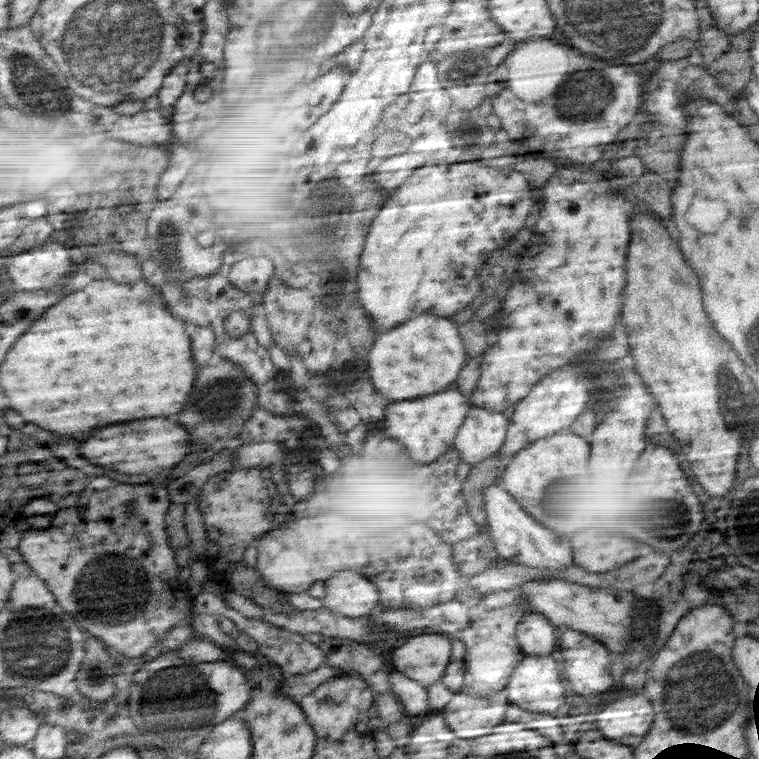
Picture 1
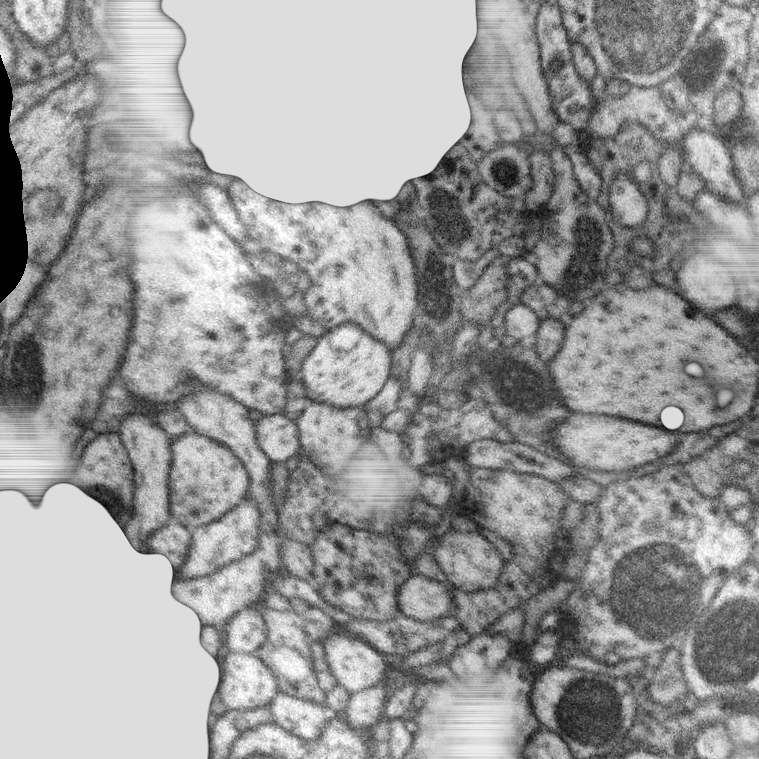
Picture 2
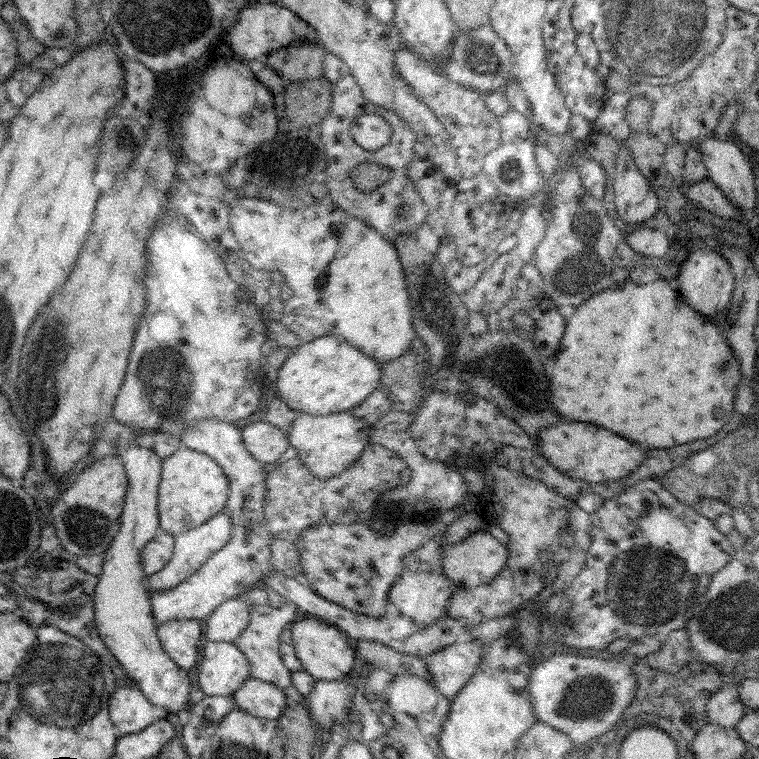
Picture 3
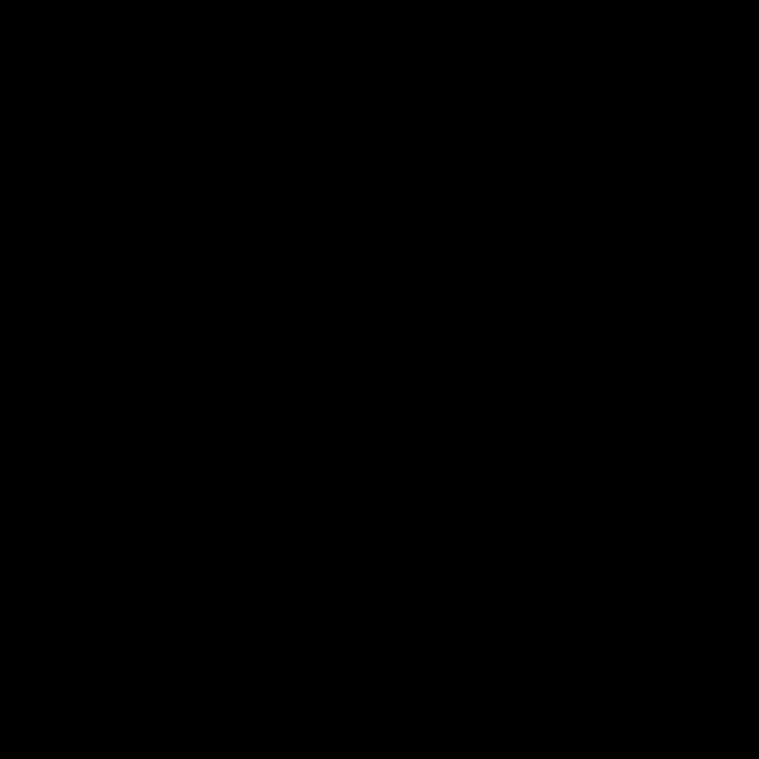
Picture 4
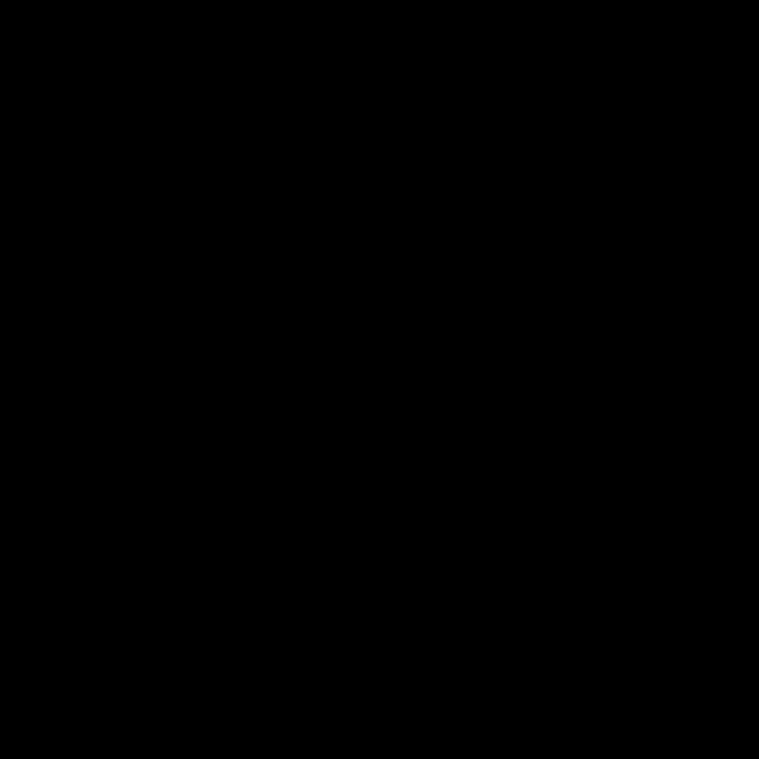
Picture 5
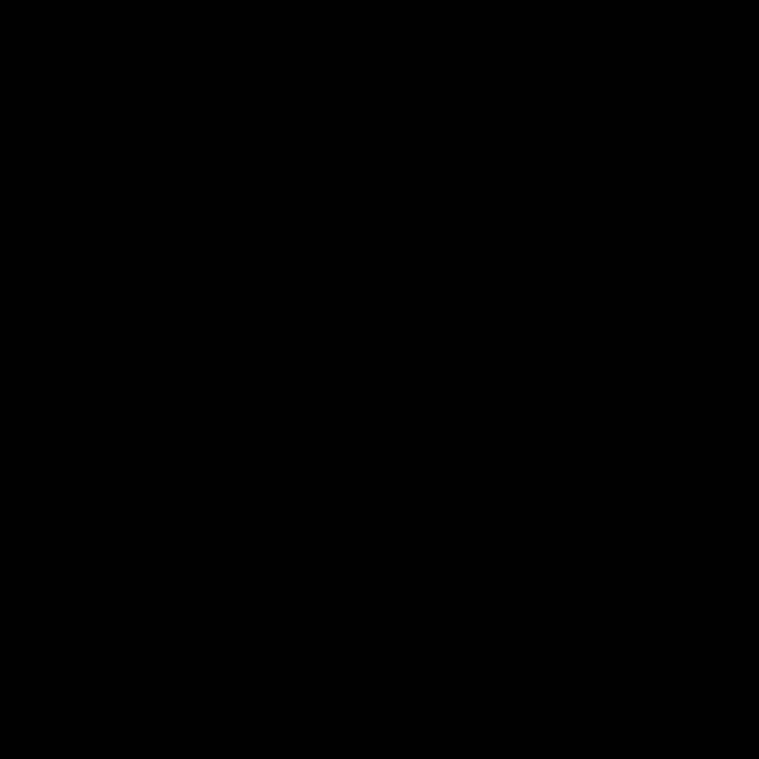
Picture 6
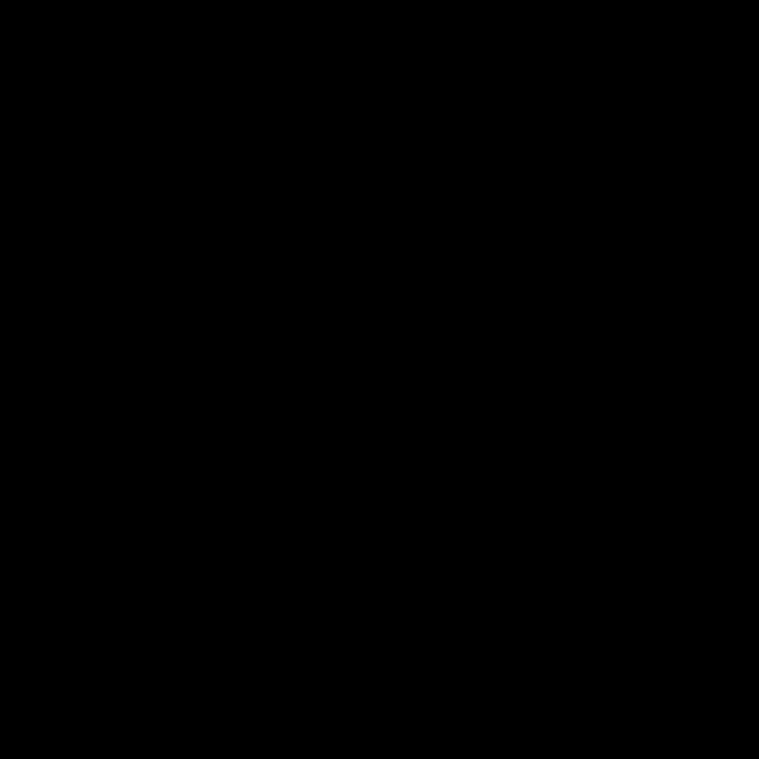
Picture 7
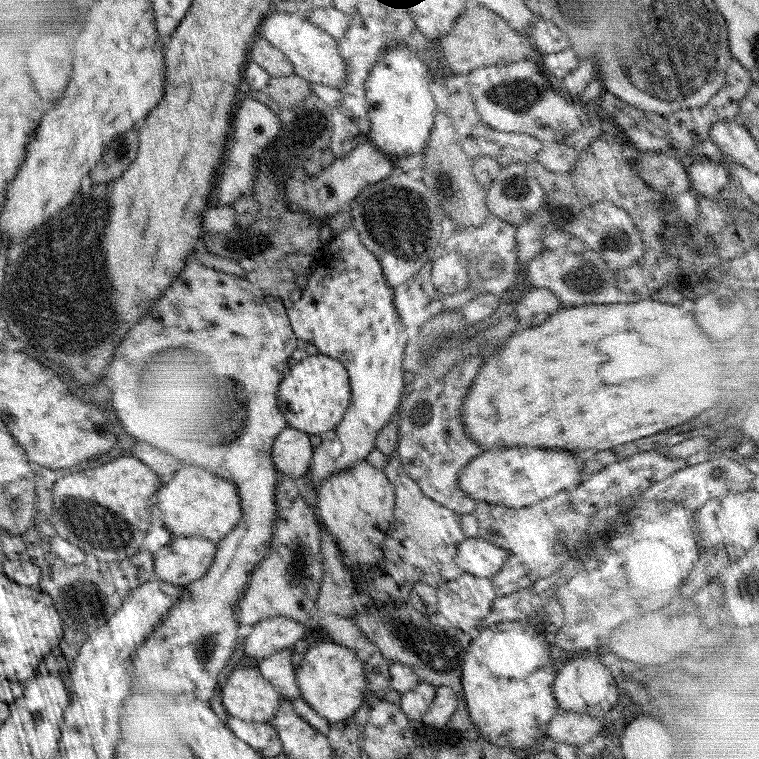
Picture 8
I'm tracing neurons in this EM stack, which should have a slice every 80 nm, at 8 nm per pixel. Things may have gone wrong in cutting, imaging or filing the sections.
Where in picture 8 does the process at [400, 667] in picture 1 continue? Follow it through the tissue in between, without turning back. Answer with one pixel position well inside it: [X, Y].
[332, 679]

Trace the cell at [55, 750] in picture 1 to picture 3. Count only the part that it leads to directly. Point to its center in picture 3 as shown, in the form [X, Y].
[724, 709]

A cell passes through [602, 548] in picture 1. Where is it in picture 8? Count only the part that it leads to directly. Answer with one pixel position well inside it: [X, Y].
[182, 562]

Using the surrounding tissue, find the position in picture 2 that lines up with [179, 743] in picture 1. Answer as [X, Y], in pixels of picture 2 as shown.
[588, 752]

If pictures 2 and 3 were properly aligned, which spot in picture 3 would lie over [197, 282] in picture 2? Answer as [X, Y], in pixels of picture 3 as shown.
[186, 296]

